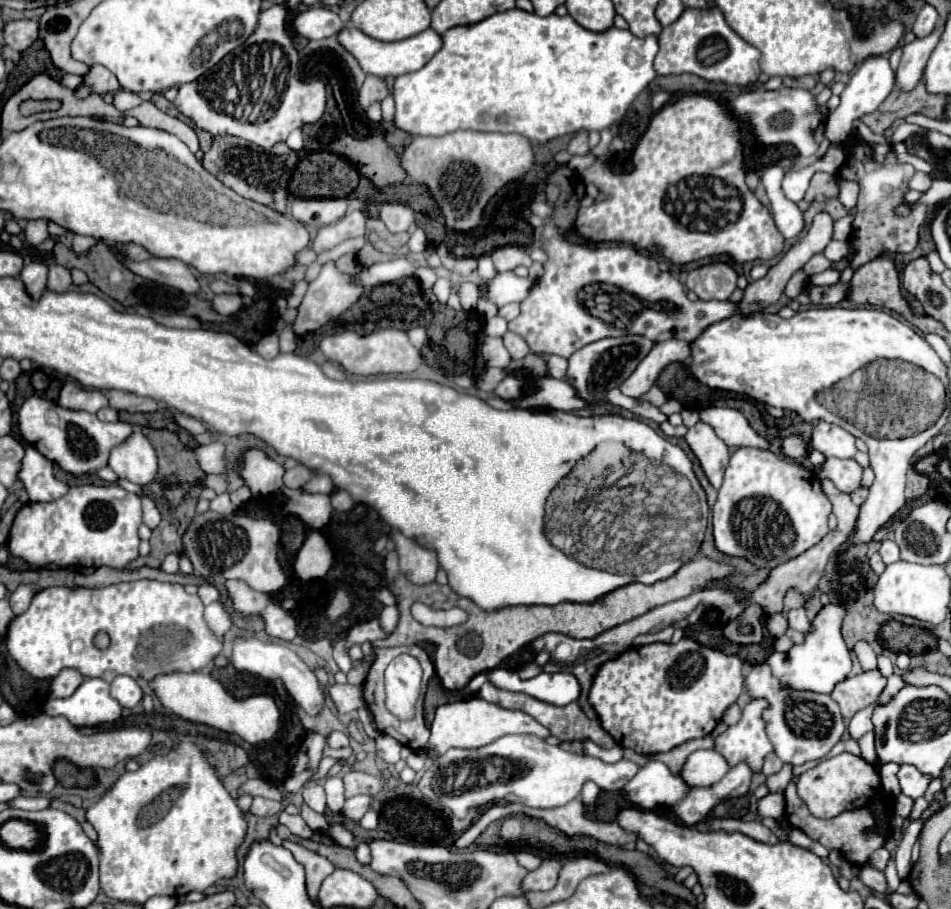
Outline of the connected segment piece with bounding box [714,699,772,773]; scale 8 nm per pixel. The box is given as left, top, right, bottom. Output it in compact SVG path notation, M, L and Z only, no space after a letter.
M750 699L742 709L740 721L714 737L714 751L722 753L730 767L746 763L754 773L762 771L764 757L772 753L766 721L762 719L764 709L766 699Z

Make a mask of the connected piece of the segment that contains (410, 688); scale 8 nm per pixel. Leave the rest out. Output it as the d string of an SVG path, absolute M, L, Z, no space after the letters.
M398 655L386 667L384 685L386 685L386 709L398 719L414 719L416 699L420 695L422 667L412 655Z

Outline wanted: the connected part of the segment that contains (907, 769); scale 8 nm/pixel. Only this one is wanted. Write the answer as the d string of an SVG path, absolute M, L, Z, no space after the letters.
M902 765L900 771L898 771L898 779L900 779L902 793L912 797L912 799L918 799L918 797L924 795L926 787L930 785L932 775L920 773L914 765Z

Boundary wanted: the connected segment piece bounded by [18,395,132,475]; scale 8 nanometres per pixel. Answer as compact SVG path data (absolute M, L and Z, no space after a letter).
M32 395L22 403L18 411L18 429L22 437L30 445L34 445L46 459L56 461L64 471L72 475L94 473L106 467L110 451L132 435L130 423L104 423L88 411L70 411L50 401L44 401L38 395Z

